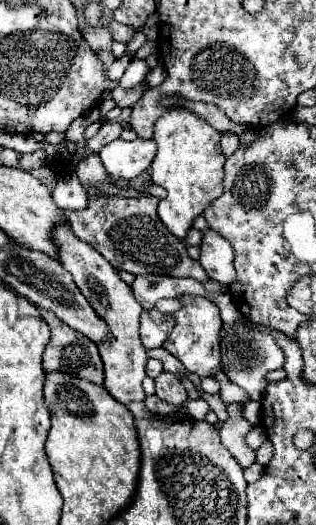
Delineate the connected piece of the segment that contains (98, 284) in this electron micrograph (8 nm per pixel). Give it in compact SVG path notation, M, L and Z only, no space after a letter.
M62 222L54 228L54 242L58 244L60 264L72 274L76 286L86 296L94 312L98 312L98 318L102 318L108 324L110 338L104 342L98 342L98 352L104 362L104 388L122 404L130 404L134 400L144 400L146 394L142 390L142 380L146 376L144 364L148 360L146 350L140 344L138 338L138 318L142 312L142 306L132 294L132 288L118 276L118 272L110 266L106 258L100 256L90 244L78 240L68 222Z

